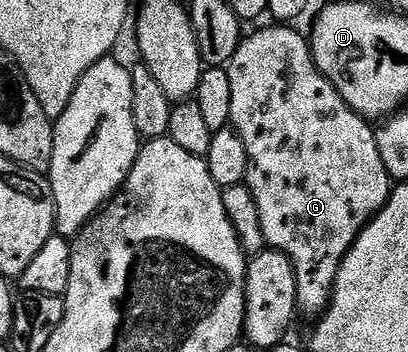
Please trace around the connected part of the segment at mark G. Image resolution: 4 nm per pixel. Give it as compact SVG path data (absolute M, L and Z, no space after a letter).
M273 26L277 28L261 28L242 39L237 47L237 53L229 59L228 70L231 78L231 114L229 124L243 138L243 146L247 146L247 158L249 169L245 175L245 185L251 190L255 198L255 206L259 206L259 222L263 225L263 238L266 245L272 251L284 252L293 263L293 269L297 275L297 306L303 313L314 312L320 314L329 307L329 298L333 294L333 284L337 281L337 271L343 262L343 258L351 250L351 246L357 240L357 235L369 225L369 221L389 200L391 191L391 177L387 166L383 166L383 158L379 154L377 134L374 125L365 117L343 102L343 98L331 86L331 82L317 69L317 63L313 61L313 50L308 39L305 40L293 29L293 26Z

